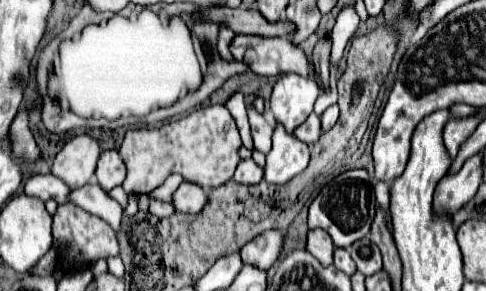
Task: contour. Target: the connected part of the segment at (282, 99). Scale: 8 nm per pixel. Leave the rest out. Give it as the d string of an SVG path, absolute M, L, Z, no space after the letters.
M283 74L279 76L279 80L273 86L273 94L271 94L271 112L275 116L277 122L281 122L285 126L285 130L291 134L299 124L305 122L305 118L313 112L313 104L319 96L319 86L313 80L313 76L299 76L299 74Z

